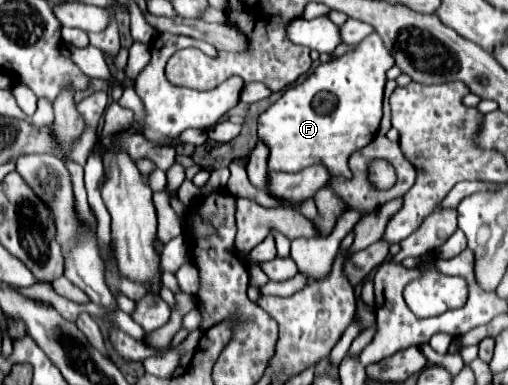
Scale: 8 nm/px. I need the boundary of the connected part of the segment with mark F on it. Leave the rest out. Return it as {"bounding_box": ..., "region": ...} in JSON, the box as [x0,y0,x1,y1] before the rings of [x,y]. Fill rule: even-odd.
{"bounding_box":[258,32,394,178],"region":[[[374,32],[364,38],[354,52],[348,52],[340,58],[332,58],[326,64],[320,64],[302,84],[290,86],[266,112],[258,116],[258,136],[268,144],[268,170],[276,172],[300,172],[312,164],[324,164],[332,176],[352,178],[348,168],[348,158],[354,150],[364,148],[372,142],[380,118],[382,118],[382,94],[386,84],[386,70],[394,66],[394,58],[384,48],[380,36]]]}

